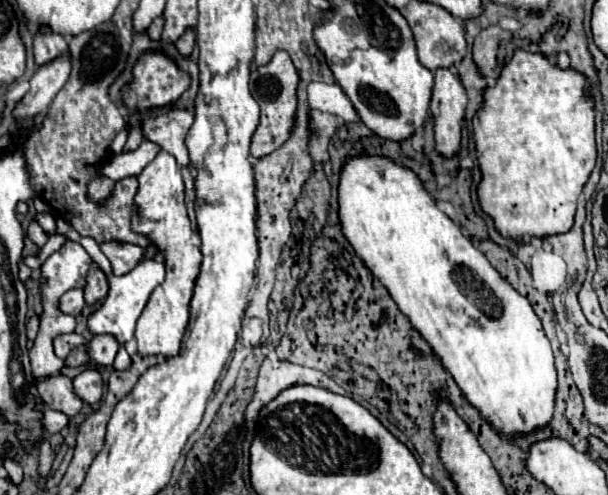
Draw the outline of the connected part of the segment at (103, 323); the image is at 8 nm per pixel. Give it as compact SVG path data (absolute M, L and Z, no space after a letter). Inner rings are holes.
M161 259L141 261L133 271L129 271L127 275L121 275L121 277L111 275L109 277L109 293L107 293L105 301L101 303L101 307L87 317L87 329L93 335L103 335L103 333L113 335L121 345L129 343L133 339L135 323L137 323L151 291L159 283L163 283L163 279L165 279L165 263Z

